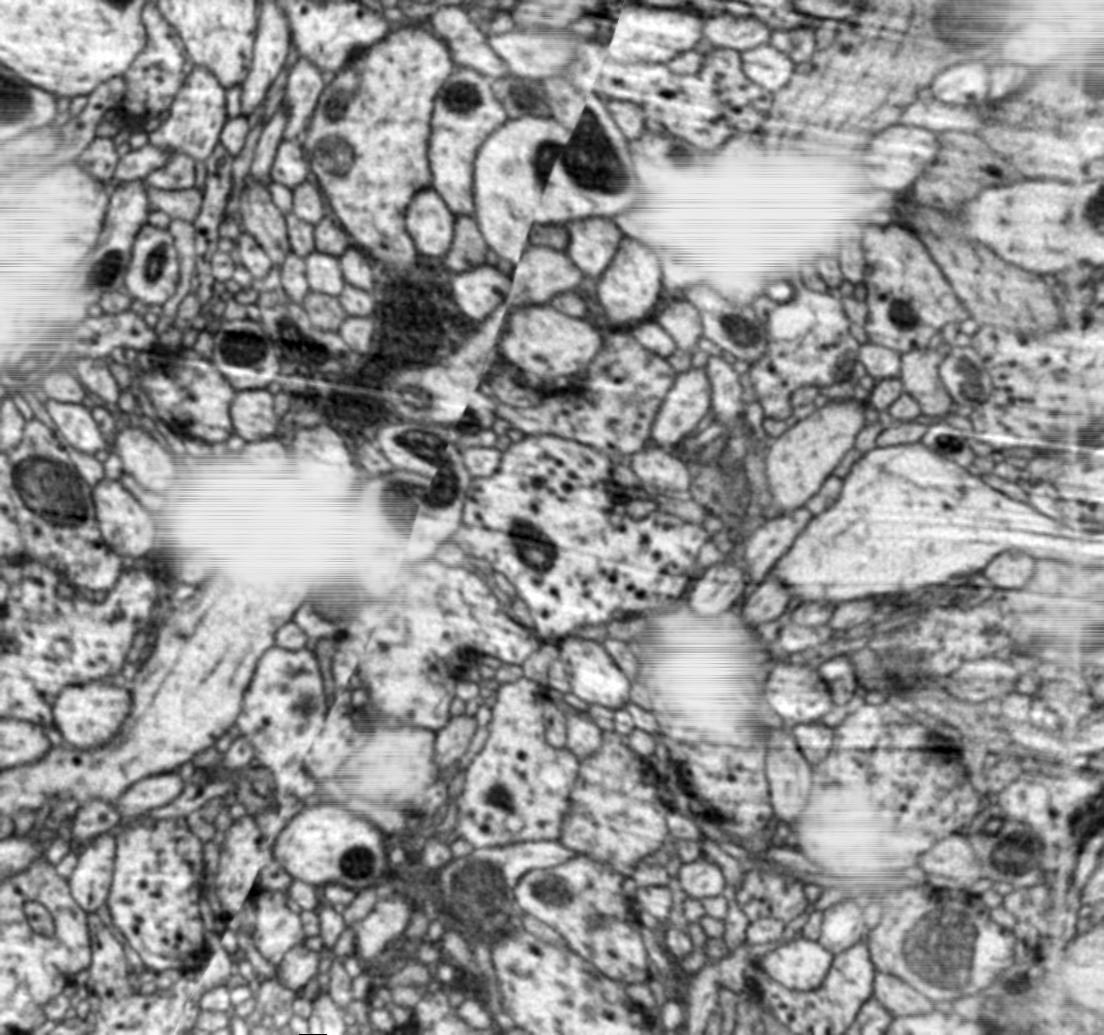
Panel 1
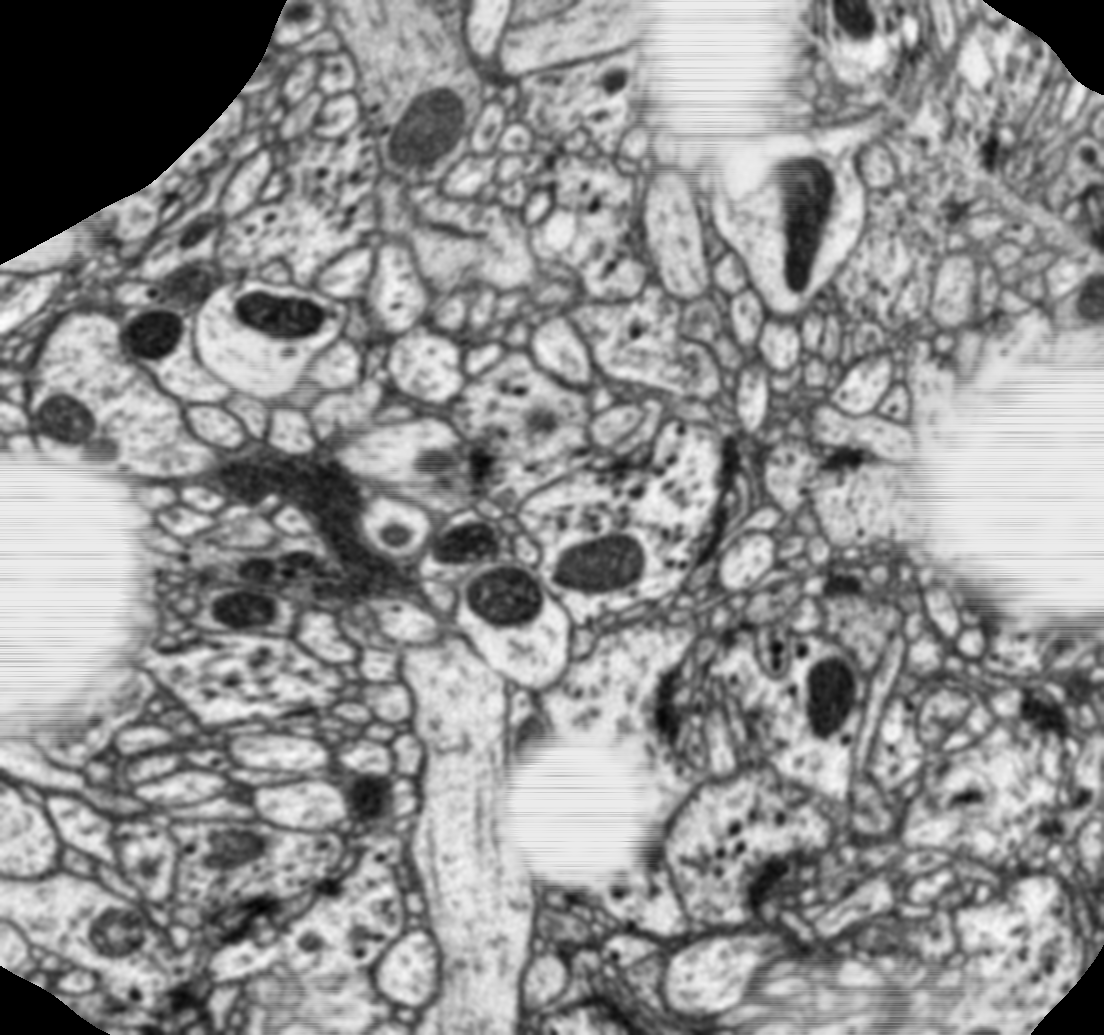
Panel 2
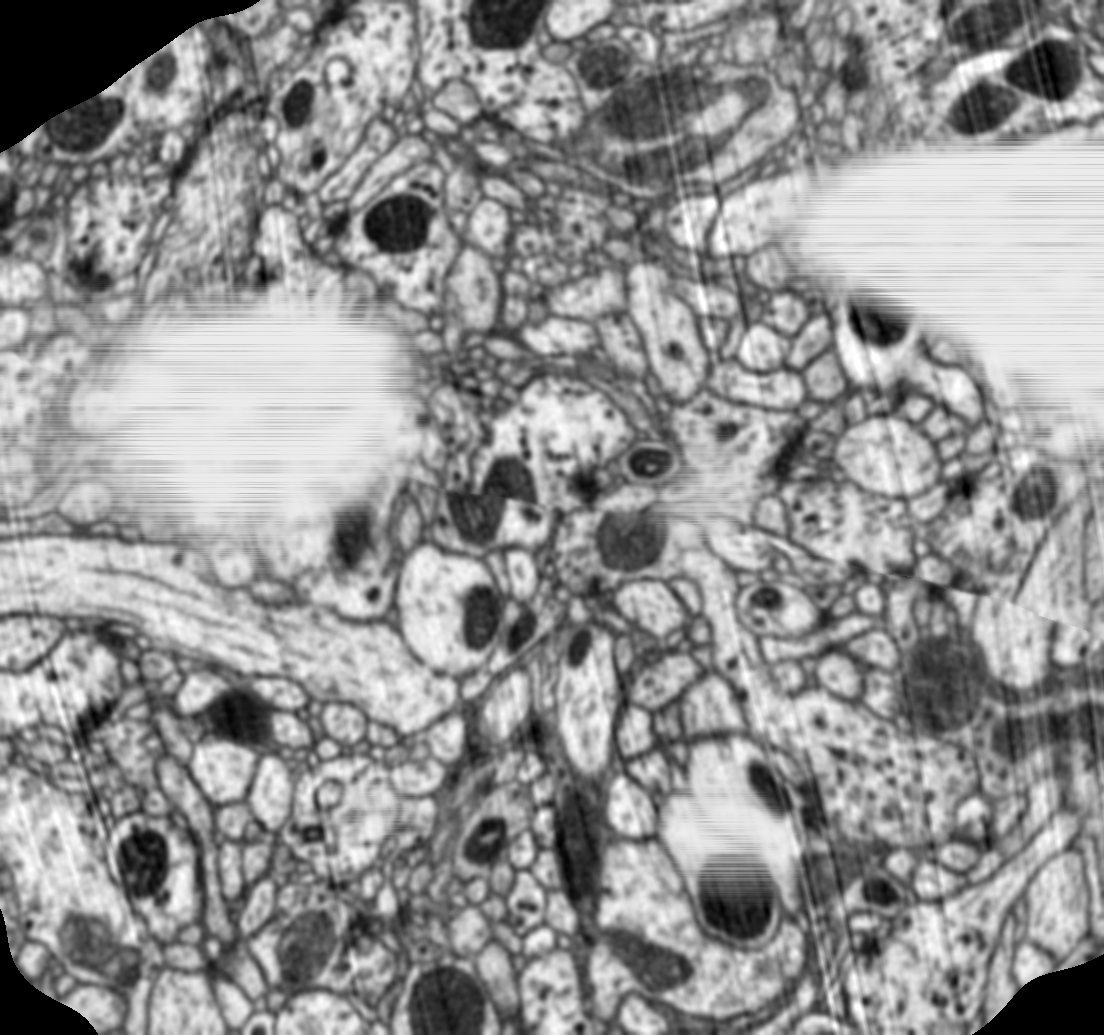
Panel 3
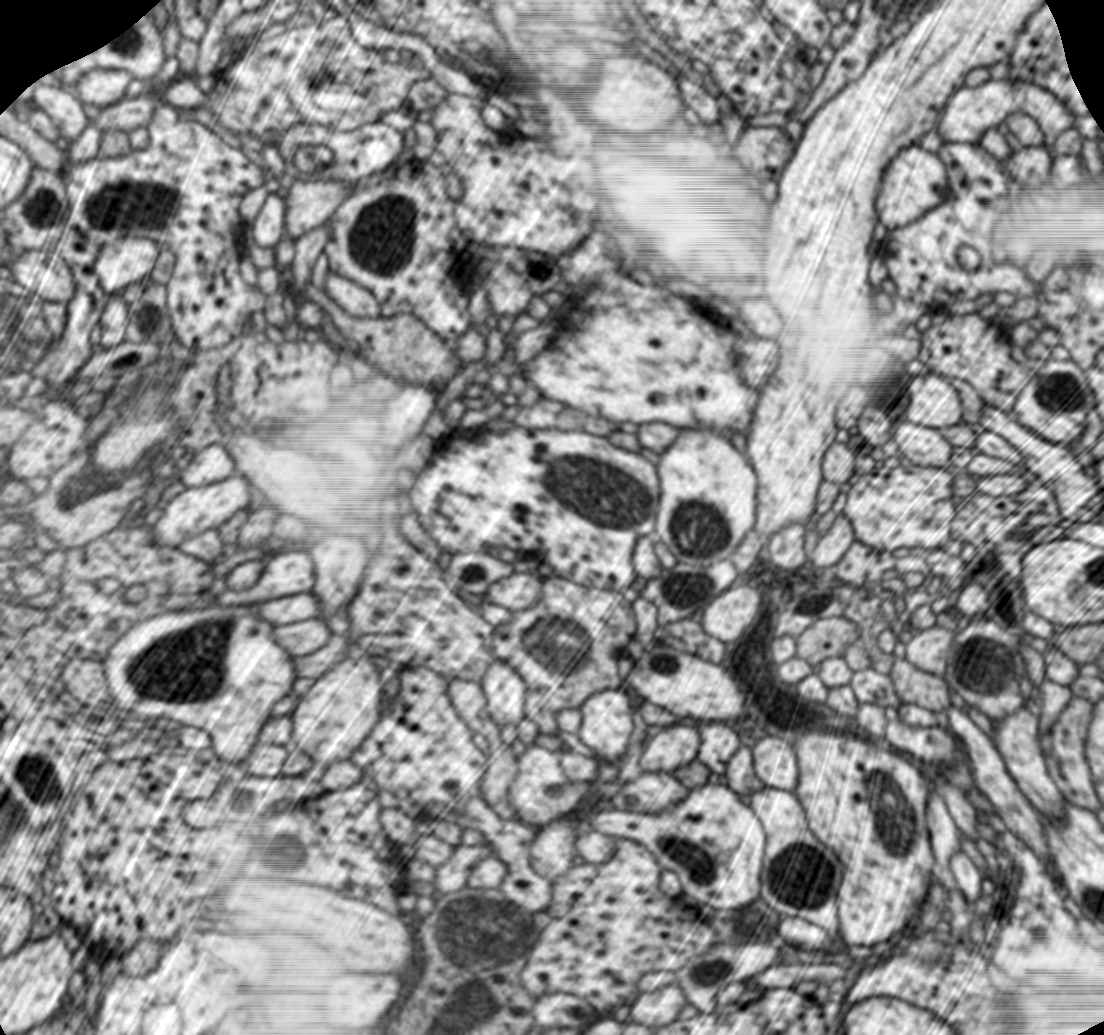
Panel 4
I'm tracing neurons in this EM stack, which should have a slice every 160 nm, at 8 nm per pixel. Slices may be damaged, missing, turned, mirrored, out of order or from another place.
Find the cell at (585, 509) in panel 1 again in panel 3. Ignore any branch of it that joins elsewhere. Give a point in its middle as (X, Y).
(531, 489)

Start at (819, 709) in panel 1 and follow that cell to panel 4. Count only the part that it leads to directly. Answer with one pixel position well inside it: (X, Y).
(192, 512)

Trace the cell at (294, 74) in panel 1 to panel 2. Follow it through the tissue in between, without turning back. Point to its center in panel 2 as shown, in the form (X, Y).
(11, 418)

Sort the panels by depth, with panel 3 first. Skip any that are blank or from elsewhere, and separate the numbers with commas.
3, 4, 2, 1

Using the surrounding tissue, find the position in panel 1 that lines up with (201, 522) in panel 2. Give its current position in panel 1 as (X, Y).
(330, 276)

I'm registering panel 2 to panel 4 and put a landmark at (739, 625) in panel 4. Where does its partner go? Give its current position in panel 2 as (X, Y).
(368, 526)

